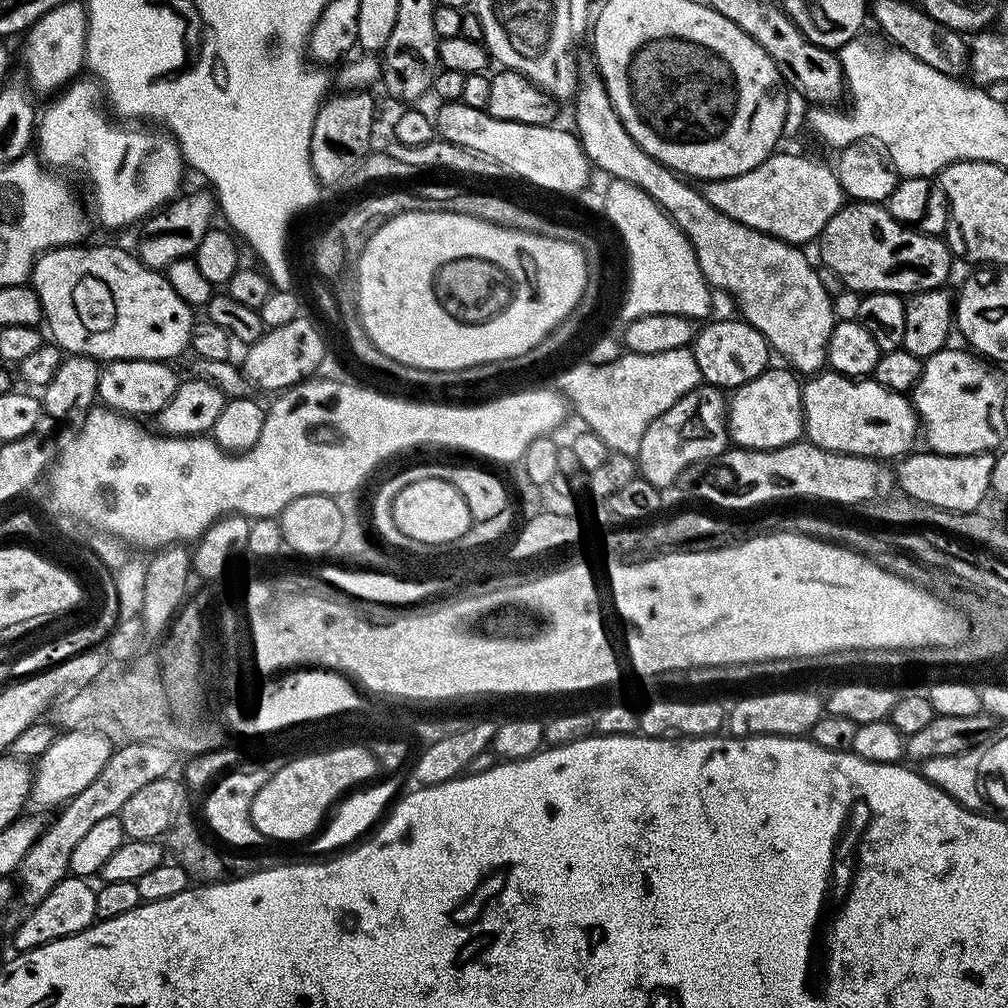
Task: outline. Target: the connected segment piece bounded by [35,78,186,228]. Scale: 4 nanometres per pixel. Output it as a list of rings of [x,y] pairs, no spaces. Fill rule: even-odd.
[[[84,79],[73,80],[59,95],[49,99],[52,101],[45,112],[43,109],[39,113],[35,138],[38,148],[40,144],[39,159],[56,170],[73,168],[88,179],[102,227],[139,225],[181,195],[180,183],[186,173],[184,155],[167,131],[152,126],[125,126],[113,119],[106,111],[99,83]]]

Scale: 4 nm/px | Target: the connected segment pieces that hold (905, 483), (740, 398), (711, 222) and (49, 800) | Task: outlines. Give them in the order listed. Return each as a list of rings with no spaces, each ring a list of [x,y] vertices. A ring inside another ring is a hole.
[[[931,450],[909,453],[899,461],[894,476],[897,487],[907,499],[920,501],[926,505],[938,506],[951,512],[975,512],[992,487],[992,471],[996,456],[992,452],[978,455],[948,456],[938,455]]]
[[[769,367],[768,371],[758,374],[758,378],[731,393],[728,435],[733,445],[767,450],[797,443],[805,435],[802,380],[795,371],[784,368]]]
[[[595,71],[581,75],[578,80],[579,87],[574,97],[575,125],[574,131],[580,138],[580,144],[593,169],[606,171],[611,179],[622,179],[630,182],[650,196],[659,204],[666,215],[671,217],[673,223],[684,232],[686,239],[692,244],[696,252],[698,266],[709,285],[713,289],[721,288],[729,292],[736,299],[740,307],[739,315],[753,324],[765,338],[767,338],[771,351],[776,352],[797,373],[815,374],[825,367],[828,360],[828,344],[831,342],[832,328],[837,324],[837,316],[833,312],[833,297],[824,289],[818,273],[812,269],[812,264],[803,256],[801,249],[794,244],[787,244],[785,240],[779,240],[768,236],[765,232],[754,230],[750,226],[742,226],[742,222],[734,222],[722,210],[714,210],[710,202],[706,202],[703,191],[693,186],[685,177],[675,173],[664,164],[659,164],[650,154],[646,154],[630,138],[626,126],[618,118],[614,106],[610,102],[610,94],[604,88],[604,81]]]
[[[68,732],[57,735],[52,745],[44,751],[35,761],[34,775],[32,777],[32,791],[30,804],[36,808],[59,809],[74,798],[94,778],[98,778],[98,770],[106,766],[106,762],[112,757],[114,747],[108,741],[107,735],[101,732]]]

